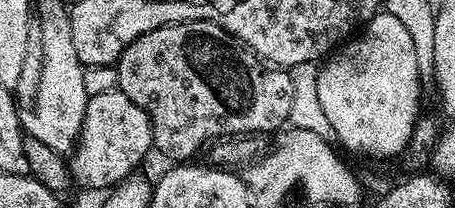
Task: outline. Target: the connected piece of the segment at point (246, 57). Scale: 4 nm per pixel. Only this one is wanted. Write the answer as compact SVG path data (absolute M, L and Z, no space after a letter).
M184 20L181 24L167 24L161 28L150 30L146 34L142 34L134 42L130 42L130 46L126 46L126 50L121 54L114 71L116 71L117 78L120 79L120 84L118 84L119 91L124 92L126 98L130 98L130 102L134 102L134 106L142 106L142 110L146 110L146 114L152 123L152 142L155 151L157 153L160 151L162 155L169 156L172 162L191 161L195 157L192 155L200 147L201 151L205 145L213 140L243 138L249 134L261 134L260 132L275 133L288 124L290 102L294 102L294 86L290 86L290 74L287 70L279 66L269 66L256 53L249 52L225 28L220 28L217 24L212 24L208 20Z

